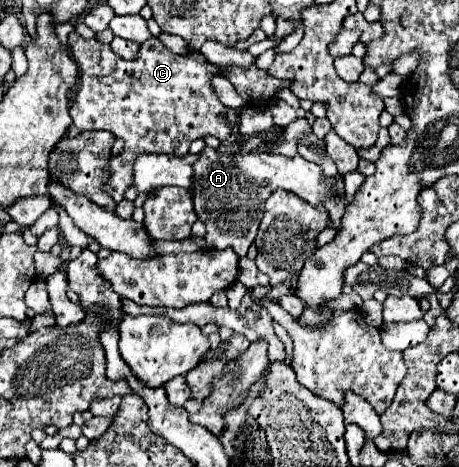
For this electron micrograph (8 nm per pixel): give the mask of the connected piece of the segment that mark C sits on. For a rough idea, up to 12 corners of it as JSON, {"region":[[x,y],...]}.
{"region":[[69,34],[79,68],[67,136],[125,142],[105,190],[141,154],[185,156],[231,128],[199,52],[157,38],[123,60]]}

